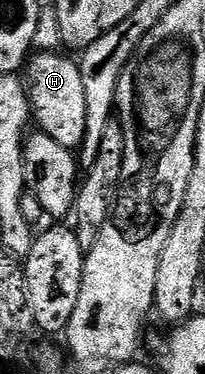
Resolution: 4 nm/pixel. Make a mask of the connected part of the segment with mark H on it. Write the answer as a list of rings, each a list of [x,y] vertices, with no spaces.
[[[38,52],[28,62],[27,92],[32,116],[39,124],[40,132],[51,135],[55,143],[77,151],[84,146],[87,135],[87,94],[83,92],[81,66],[69,57],[60,57],[60,52]]]

